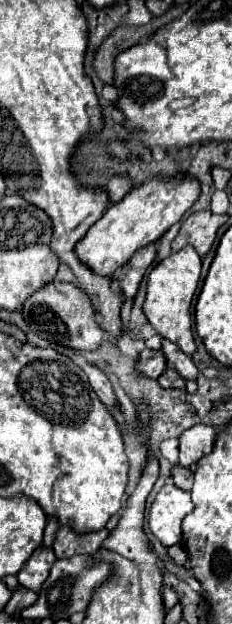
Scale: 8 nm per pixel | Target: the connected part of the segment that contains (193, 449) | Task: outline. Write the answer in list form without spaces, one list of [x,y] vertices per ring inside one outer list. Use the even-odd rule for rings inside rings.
[[[195,425],[179,437],[179,465],[191,467],[215,445],[215,429],[207,425]]]

